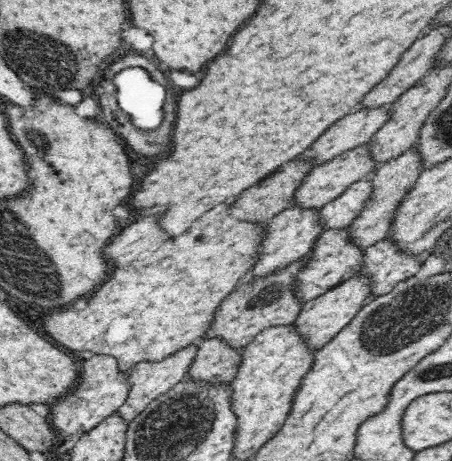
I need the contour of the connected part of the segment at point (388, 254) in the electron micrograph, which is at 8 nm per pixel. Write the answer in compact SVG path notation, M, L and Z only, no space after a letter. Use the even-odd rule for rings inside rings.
M386 237L379 242L375 242L373 246L369 246L364 250L364 261L358 274L364 274L370 280L372 296L377 297L393 291L393 288L399 282L403 282L406 278L411 278L419 272L424 258L417 254L407 254L404 250L400 250L394 240Z

